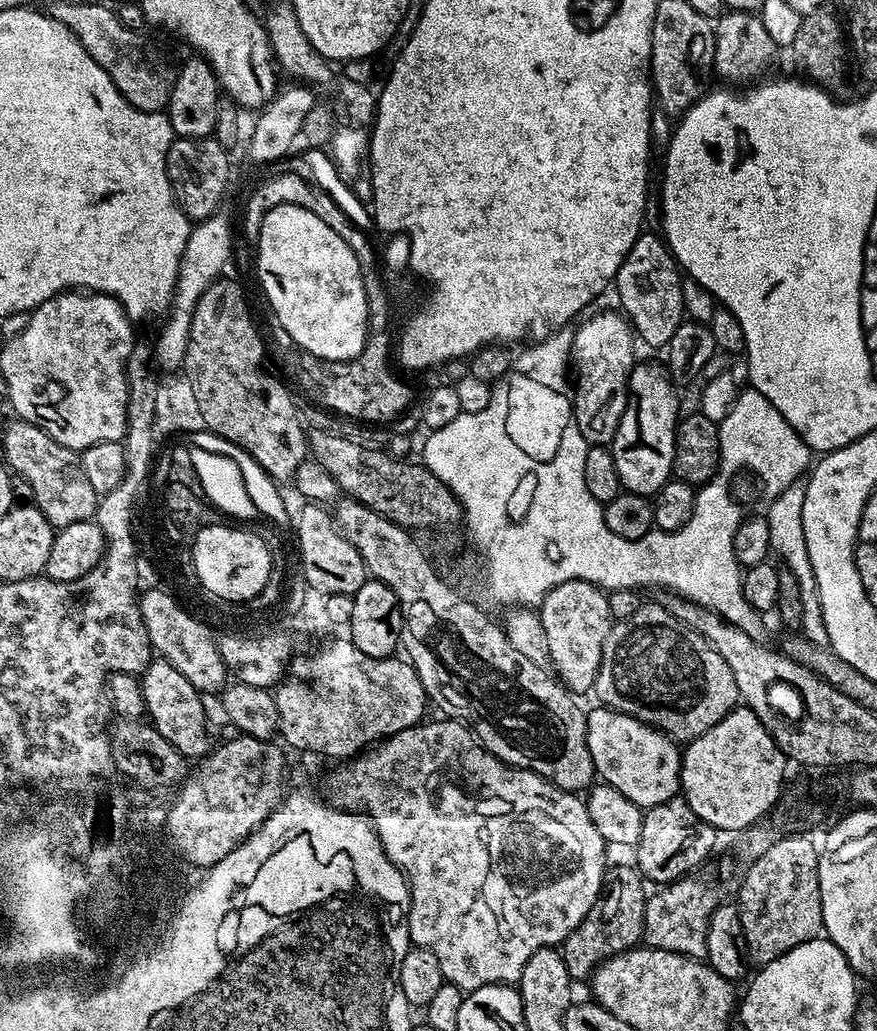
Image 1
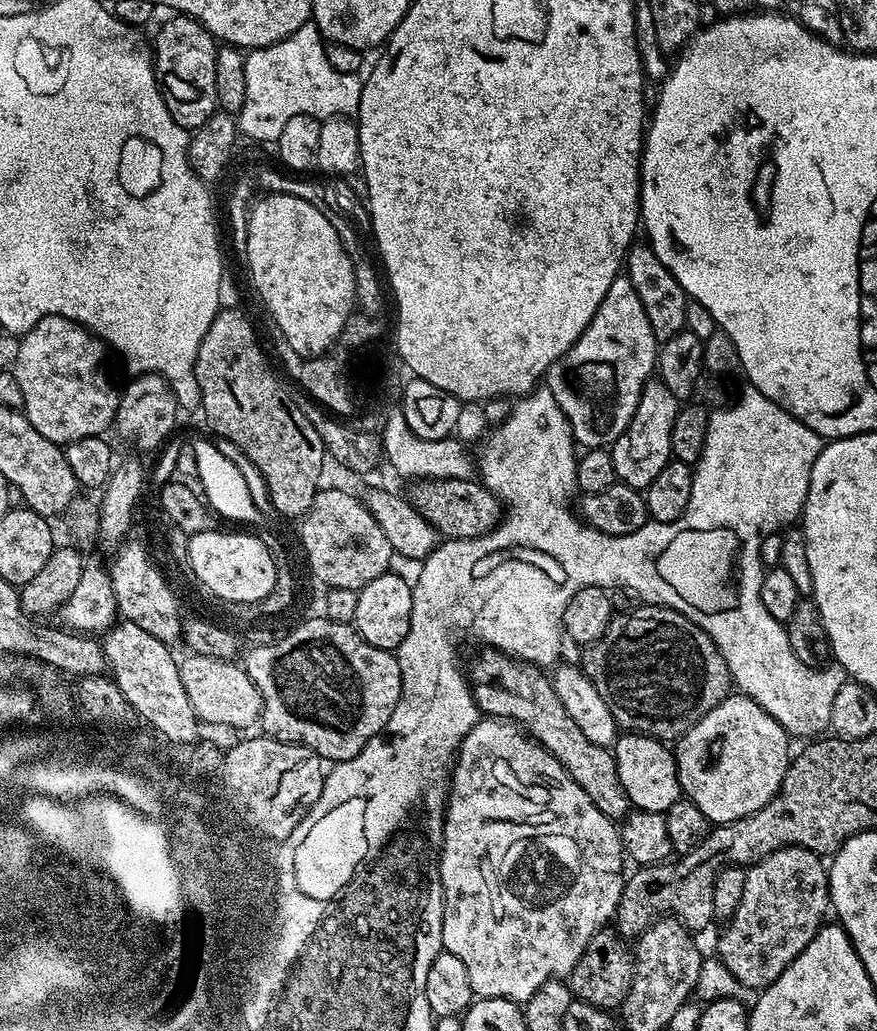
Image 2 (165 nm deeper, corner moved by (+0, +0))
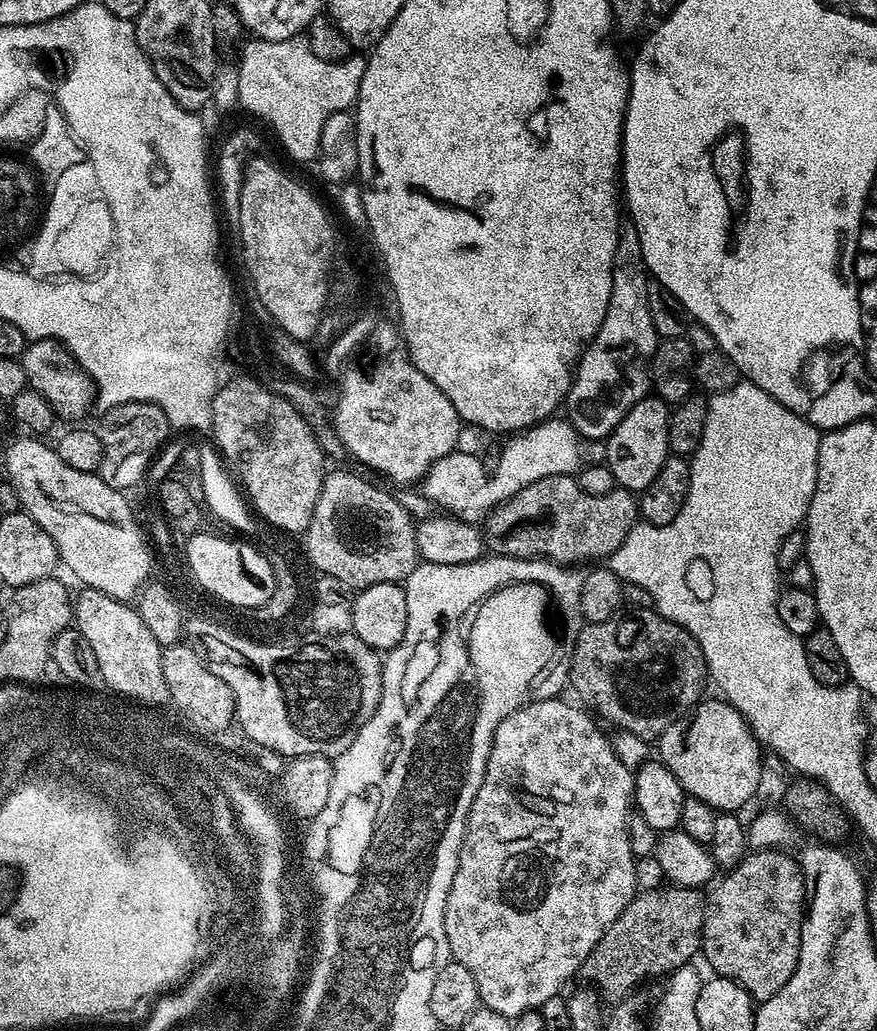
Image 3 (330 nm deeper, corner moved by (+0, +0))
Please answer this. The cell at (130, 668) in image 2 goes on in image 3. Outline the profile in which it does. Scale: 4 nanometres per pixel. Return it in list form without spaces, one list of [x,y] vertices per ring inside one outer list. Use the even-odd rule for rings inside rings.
[[[84,588],[81,593],[81,596],[77,595],[74,600],[74,627],[90,642],[90,647],[98,660],[100,678],[107,677],[116,688],[131,692],[134,696],[144,697],[145,700],[160,700],[165,697],[165,675],[162,674],[164,648],[156,641],[154,634],[150,634],[146,622],[142,622],[135,607],[123,600],[110,598],[93,588]]]

